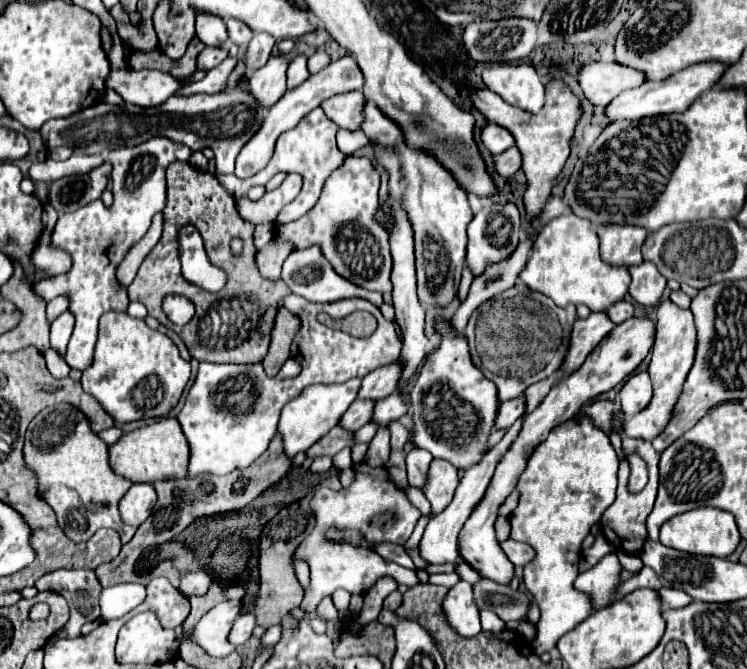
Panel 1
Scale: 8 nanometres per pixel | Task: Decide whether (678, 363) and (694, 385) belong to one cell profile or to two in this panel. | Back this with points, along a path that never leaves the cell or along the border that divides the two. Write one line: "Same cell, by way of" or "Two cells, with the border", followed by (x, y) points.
Two cells, with the border (652, 442), (655, 436), (661, 434), (663, 428), (668, 424), (670, 413), (682, 392), (684, 381), (692, 368), (697, 337), (694, 317)

